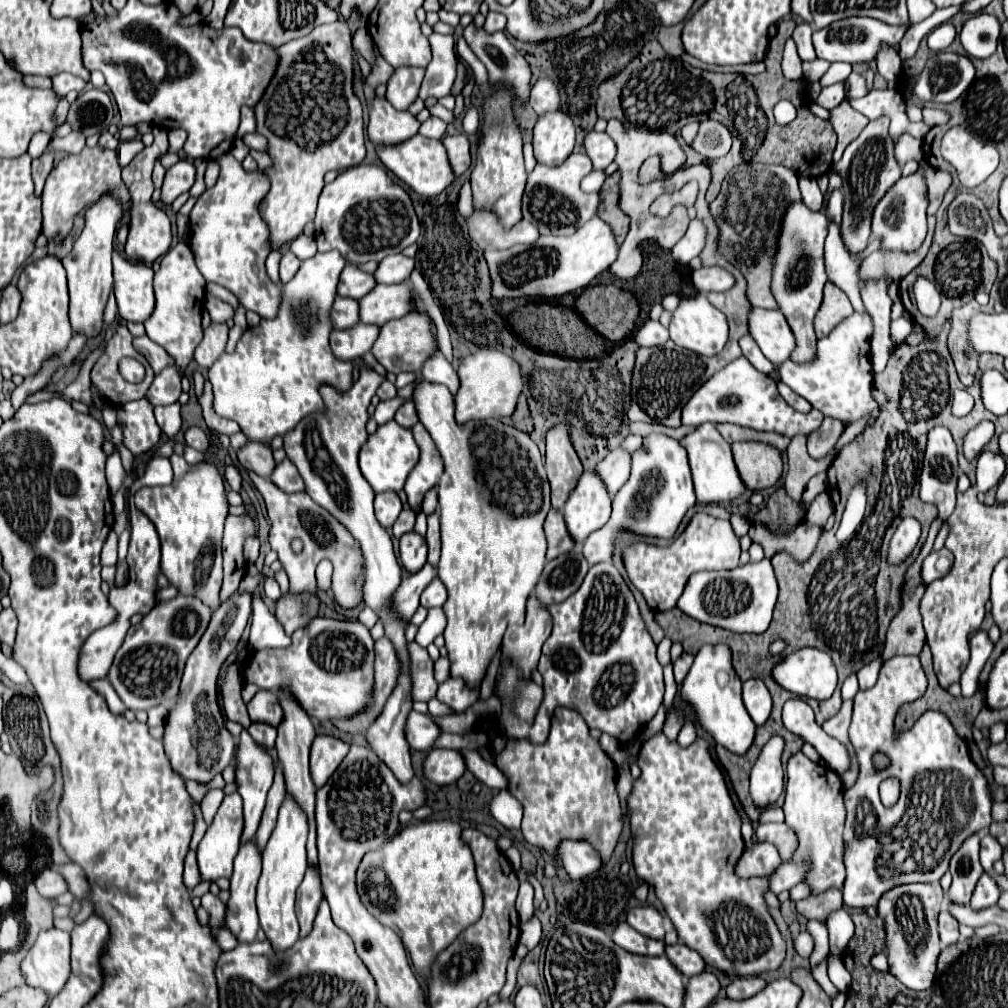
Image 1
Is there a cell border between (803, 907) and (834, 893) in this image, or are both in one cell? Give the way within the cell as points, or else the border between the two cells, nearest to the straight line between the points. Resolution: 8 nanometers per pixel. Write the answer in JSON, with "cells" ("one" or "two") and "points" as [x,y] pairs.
{"cells":"one","points":[[818,901]]}

